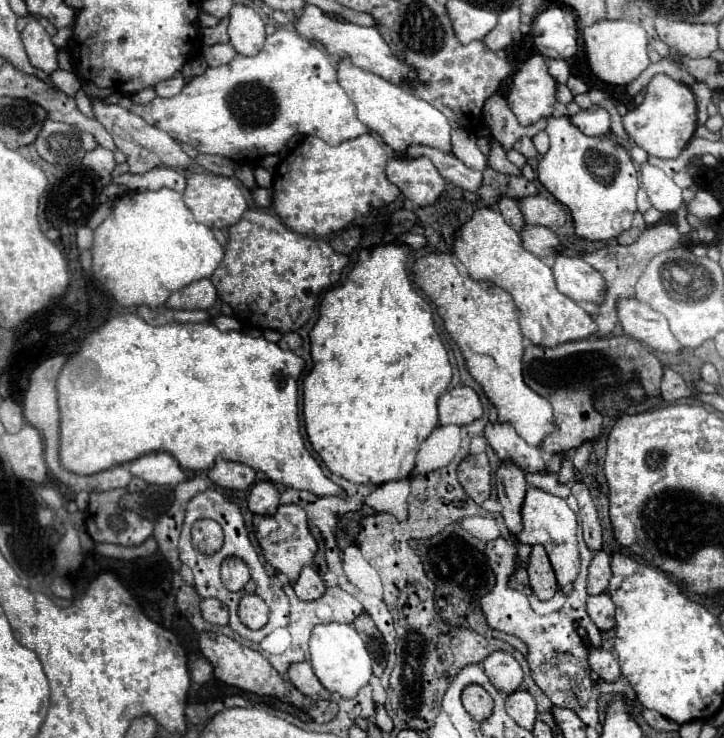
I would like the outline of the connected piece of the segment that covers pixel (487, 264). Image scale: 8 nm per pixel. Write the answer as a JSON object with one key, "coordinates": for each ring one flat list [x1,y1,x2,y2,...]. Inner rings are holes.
{"coordinates":[[488,207,478,209,474,213,474,217,466,225,462,225,462,229,458,229,452,253,448,253,448,255,452,255,452,263,456,265,456,269,458,269,458,273,462,277,470,277,470,279,476,279,476,281,490,281,492,285,502,287,504,291,508,291,512,295,516,307,520,309,522,333,534,345,538,345,538,347,556,347,556,345,562,345,562,343,588,339,588,337,592,337,598,331,598,325,594,323,594,319,590,323,590,313,582,305,578,305,576,301,572,301,570,297,562,295,556,289,552,269,540,257,534,257,530,251,524,249,520,233,514,231,502,219,502,215,496,209,488,209]]}

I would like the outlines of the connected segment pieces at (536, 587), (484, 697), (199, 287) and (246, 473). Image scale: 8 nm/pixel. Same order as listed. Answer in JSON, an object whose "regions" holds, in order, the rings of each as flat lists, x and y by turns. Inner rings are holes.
{"regions":[[[542,545,532,547,532,553,528,557,528,575,530,575,532,593,540,601,548,601,556,595,556,591,558,591,556,575,554,575,554,569,552,569]],[[468,685,462,693,462,703,474,721,484,721,490,717,494,701,480,685]],[[200,279,172,293,166,301,170,309,210,309,216,303,216,289,210,279]],[[218,457,214,467,208,469,208,477,220,487,226,487,226,489,232,489,232,491,242,491,242,489,248,489,254,483,256,473,248,465,230,463,230,461,224,461,224,459]]]}

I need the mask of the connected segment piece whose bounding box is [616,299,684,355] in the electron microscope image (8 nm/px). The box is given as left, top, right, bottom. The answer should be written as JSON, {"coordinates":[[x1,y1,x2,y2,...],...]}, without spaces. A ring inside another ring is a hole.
{"coordinates":[[620,299,616,309,626,335,646,343,656,353,682,353,684,347,672,335,666,317,654,311,648,303,638,299]]}

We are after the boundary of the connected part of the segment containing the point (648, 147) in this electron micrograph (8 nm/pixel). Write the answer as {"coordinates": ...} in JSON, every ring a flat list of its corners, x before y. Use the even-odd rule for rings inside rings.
{"coordinates":[[656,75,646,87,644,101,624,115,624,129,630,139,636,141,648,155,662,159,676,159,688,145,696,131,696,101,688,85,670,79,668,75]]}

